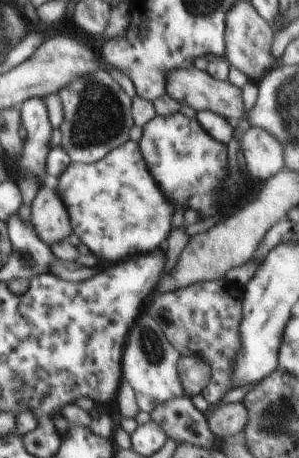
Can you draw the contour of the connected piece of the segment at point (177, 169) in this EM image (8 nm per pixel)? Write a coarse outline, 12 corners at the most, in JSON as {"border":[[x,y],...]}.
{"border":[[157,115],[141,156],[178,211],[216,213],[228,147],[197,117]]}

